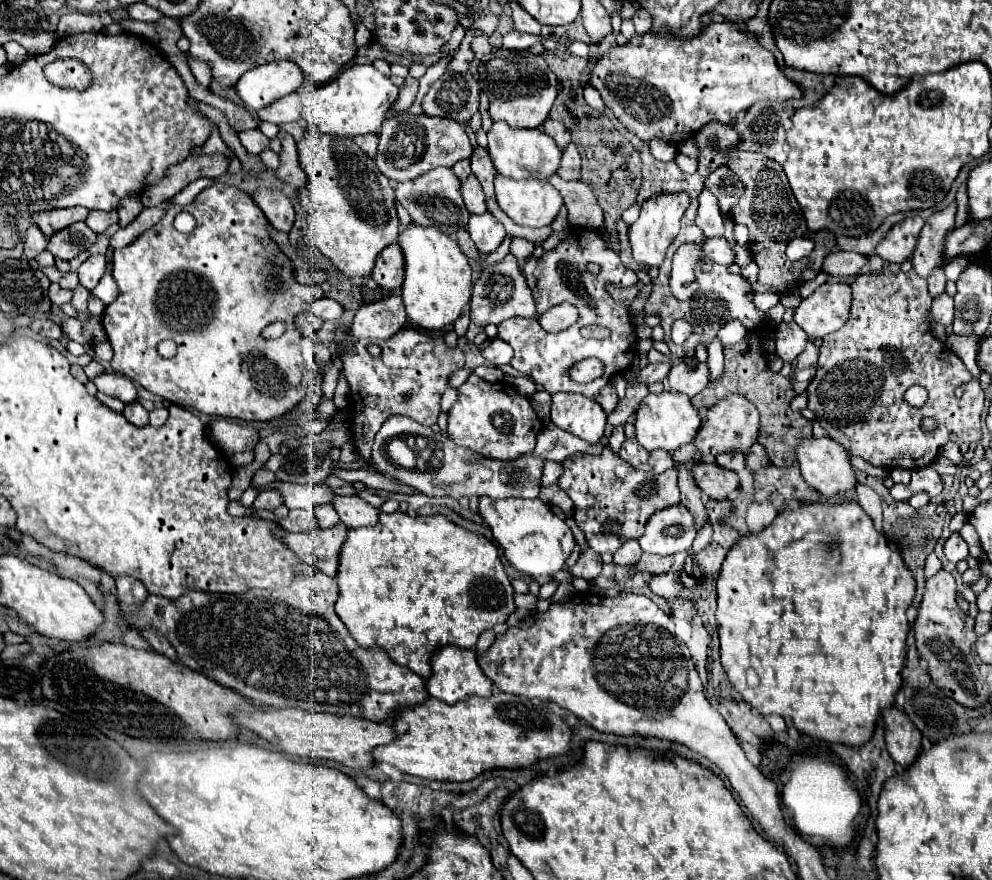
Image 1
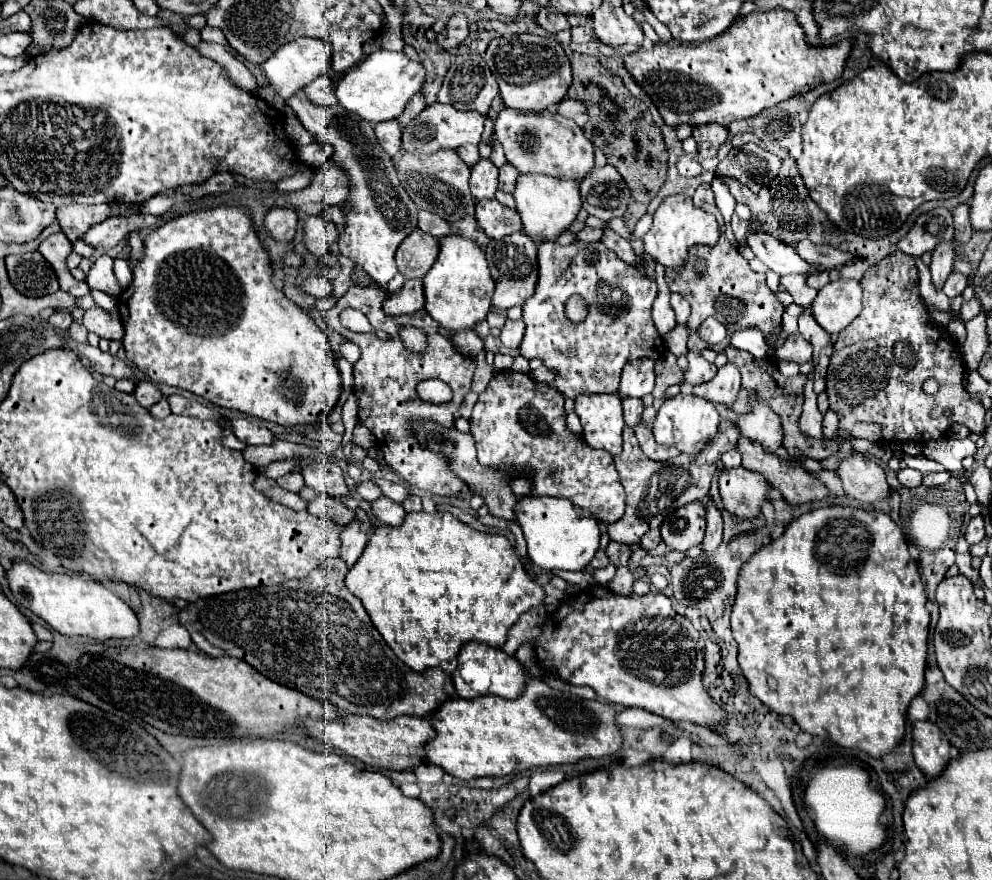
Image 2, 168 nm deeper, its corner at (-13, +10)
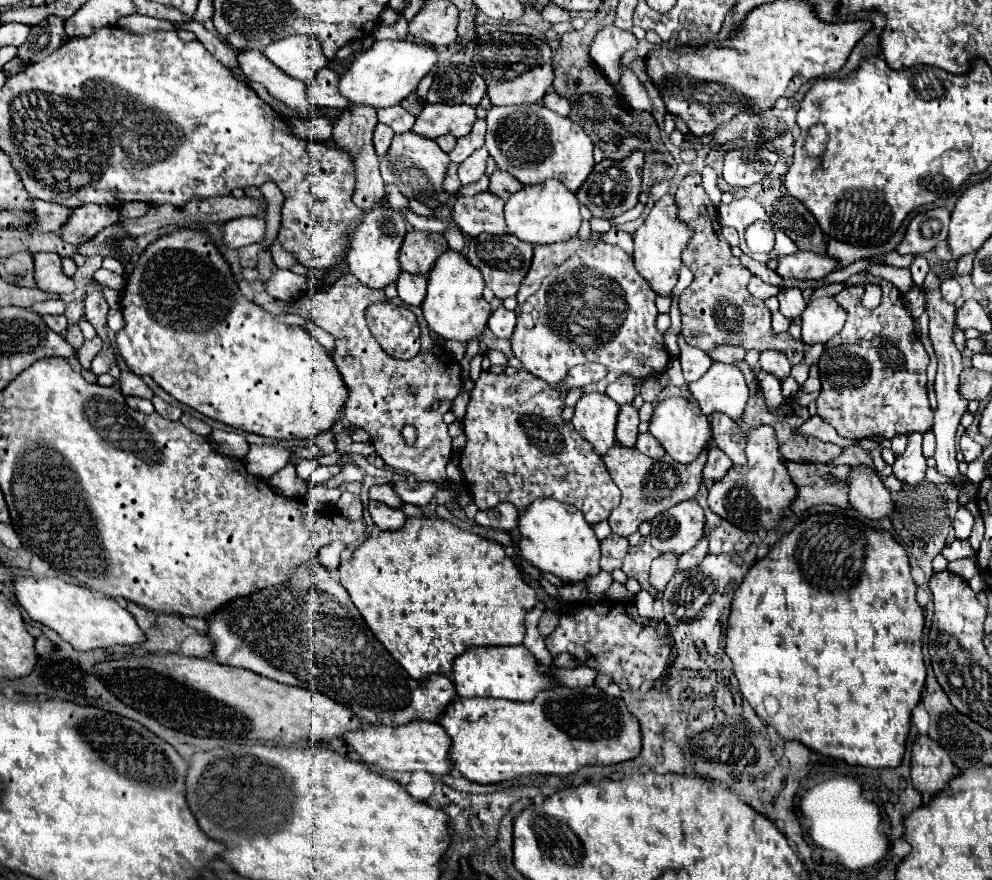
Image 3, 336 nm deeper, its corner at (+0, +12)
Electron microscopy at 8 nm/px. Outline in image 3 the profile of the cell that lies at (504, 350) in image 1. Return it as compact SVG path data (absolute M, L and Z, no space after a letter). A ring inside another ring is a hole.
M499 306L497 310L491 312L487 328L497 336L497 338L511 338L513 330L515 330L515 312L505 310L503 306Z

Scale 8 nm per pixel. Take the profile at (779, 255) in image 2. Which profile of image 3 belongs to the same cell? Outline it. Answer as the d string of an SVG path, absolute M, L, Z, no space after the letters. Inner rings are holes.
M797 252L777 258L777 274L785 280L817 280L837 268L837 260L813 252Z

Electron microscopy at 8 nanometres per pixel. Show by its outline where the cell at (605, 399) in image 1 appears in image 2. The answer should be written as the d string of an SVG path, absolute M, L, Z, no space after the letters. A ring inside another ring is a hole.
M622 398L622 406L624 406L624 420L626 426L634 428L640 424L640 416L644 410L644 404L640 398Z

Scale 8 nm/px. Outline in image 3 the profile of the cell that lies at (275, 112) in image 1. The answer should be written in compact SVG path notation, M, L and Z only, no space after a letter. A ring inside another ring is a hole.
M323 68L317 72L315 80L307 86L307 98L313 106L327 106L327 108L347 108L345 98L339 96L337 92L337 80L339 76L329 70Z

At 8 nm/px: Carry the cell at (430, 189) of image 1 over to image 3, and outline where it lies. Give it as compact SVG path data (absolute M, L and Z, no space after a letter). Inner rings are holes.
M405 132L405 134L397 134L393 138L387 154L381 160L379 170L381 170L385 184L395 184L407 200L419 200L419 202L427 204L433 212L437 212L439 208L449 206L453 200L453 196L443 190L447 166L449 166L449 156L445 152L441 152L441 148L437 146L435 140L417 136L413 132Z

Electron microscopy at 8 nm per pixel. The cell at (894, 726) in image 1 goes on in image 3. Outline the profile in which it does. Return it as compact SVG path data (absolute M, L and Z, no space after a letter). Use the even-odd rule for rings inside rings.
M919 734L911 752L911 780L923 796L937 794L955 776L949 754L927 734Z

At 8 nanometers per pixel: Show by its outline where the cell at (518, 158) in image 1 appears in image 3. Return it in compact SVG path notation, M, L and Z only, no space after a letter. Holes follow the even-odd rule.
M543 104L493 106L487 112L485 146L497 168L513 174L521 184L539 184L547 178L557 178L571 192L577 192L593 170L593 144L583 128Z

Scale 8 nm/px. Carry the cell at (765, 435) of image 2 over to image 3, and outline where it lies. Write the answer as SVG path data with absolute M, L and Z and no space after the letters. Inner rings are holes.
M757 426L747 432L747 464L731 466L729 472L709 488L709 508L731 524L757 532L759 528L771 530L779 524L783 512L789 508L795 496L795 486L791 476L779 456L779 446L771 426ZM735 476L735 480L733 480Z

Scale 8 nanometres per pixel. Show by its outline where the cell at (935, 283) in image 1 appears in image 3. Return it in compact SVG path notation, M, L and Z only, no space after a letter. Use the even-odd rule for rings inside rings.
M949 278L949 280L945 280L943 284L941 284L941 294L945 296L945 300L949 300L951 304L961 296L961 286L957 284L957 280L955 278Z

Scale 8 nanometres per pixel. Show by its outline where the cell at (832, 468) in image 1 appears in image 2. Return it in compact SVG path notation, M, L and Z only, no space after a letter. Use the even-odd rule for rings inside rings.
M852 456L840 462L836 474L844 482L846 496L858 500L860 504L872 506L878 500L884 500L892 494L892 488L886 482L884 470L864 456Z

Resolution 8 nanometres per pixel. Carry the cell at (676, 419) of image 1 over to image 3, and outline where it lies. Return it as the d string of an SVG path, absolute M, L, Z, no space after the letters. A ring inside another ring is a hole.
M665 398L653 410L649 432L659 440L659 444L665 448L665 452L673 460L681 464L689 464L697 458L701 448L709 442L711 424L709 424L709 418L701 412L701 408L697 408L697 402L691 402L687 398Z

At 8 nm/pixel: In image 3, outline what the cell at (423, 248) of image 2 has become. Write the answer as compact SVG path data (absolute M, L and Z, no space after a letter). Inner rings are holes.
M411 230L405 234L401 250L399 250L399 264L401 270L409 274L421 274L425 276L429 268L433 266L433 260L441 256L449 246L443 238L443 234L437 232L417 232Z

